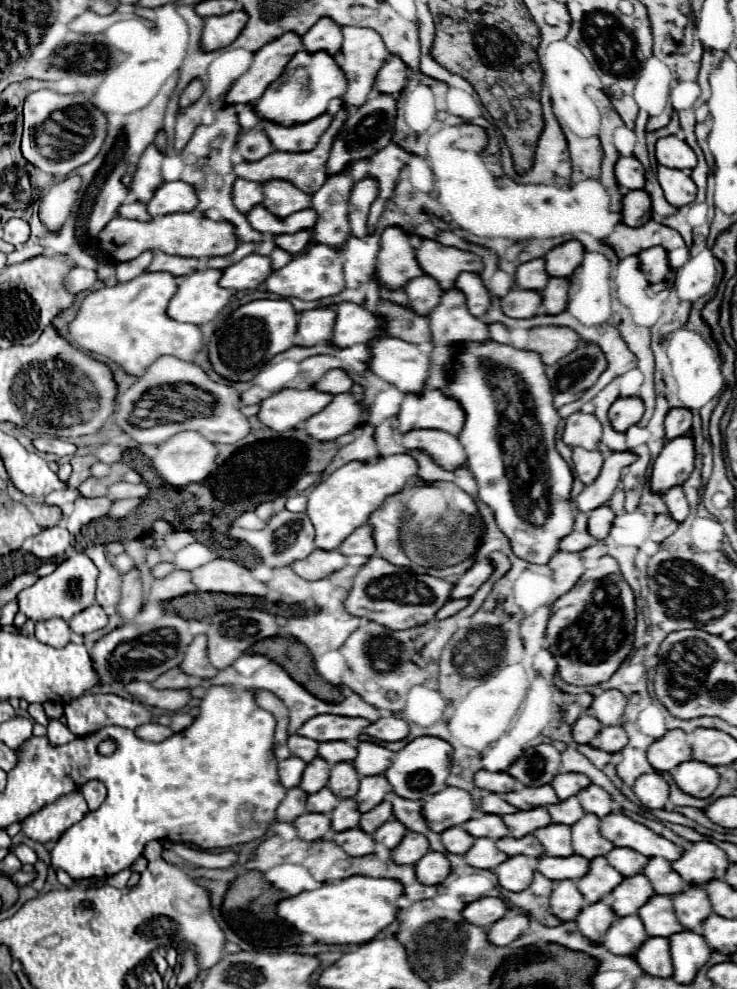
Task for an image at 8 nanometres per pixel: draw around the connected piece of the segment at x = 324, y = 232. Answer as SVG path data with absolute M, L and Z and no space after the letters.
M370 158L356 161L356 165L348 169L348 173L340 173L340 177L328 177L326 183L314 193L312 207L318 213L318 221L314 225L316 243L340 249L348 239L348 195L352 189L352 182L368 177L368 165Z

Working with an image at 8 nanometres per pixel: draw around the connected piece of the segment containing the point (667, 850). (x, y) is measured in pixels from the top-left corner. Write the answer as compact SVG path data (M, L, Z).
M614 811L600 819L600 833L616 847L630 847L646 857L664 857L668 861L674 861L682 853L676 843L668 841L662 835L656 835L646 825Z

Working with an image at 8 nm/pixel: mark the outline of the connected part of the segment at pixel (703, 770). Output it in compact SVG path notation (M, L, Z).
M684 761L670 773L676 785L694 797L710 797L718 785L718 771L714 765L704 765L704 761Z

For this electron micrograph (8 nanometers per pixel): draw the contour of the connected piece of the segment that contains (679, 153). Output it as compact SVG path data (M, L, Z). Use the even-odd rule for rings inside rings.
M676 135L658 139L656 159L660 165L674 167L674 169L694 169L696 161L698 161L696 153L690 149L690 145Z

